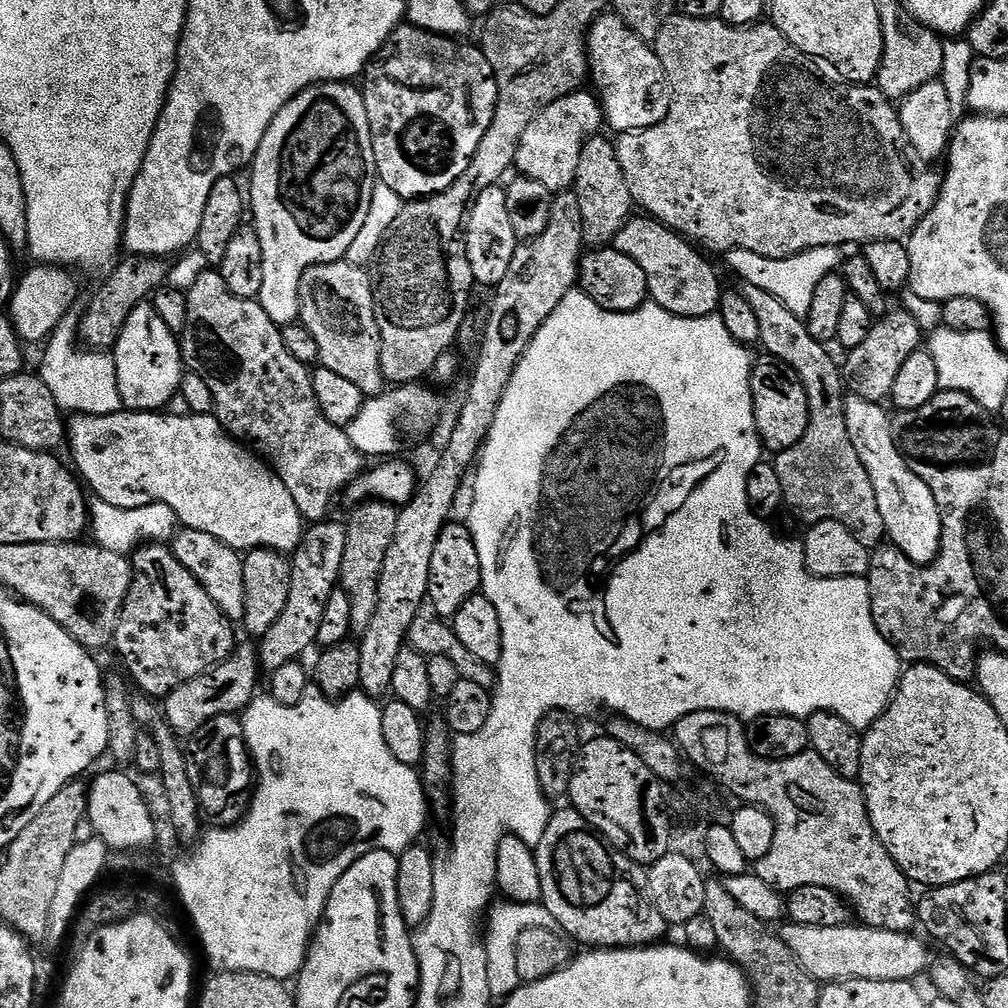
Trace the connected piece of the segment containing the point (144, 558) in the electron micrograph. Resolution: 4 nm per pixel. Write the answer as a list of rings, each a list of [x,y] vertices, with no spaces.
[[[145,543],[136,548],[131,562],[132,585],[119,615],[114,648],[120,651],[120,656],[128,667],[127,675],[131,683],[136,683],[143,695],[166,698],[178,686],[182,686],[182,682],[190,682],[190,678],[198,678],[198,674],[212,671],[236,651],[238,639],[236,640],[236,632],[232,629],[235,627],[233,621],[216,605],[214,598],[206,594],[198,578],[194,578],[189,568],[182,566],[171,547],[163,543]]]

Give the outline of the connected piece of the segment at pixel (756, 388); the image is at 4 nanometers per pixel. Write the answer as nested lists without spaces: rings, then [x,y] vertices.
[[[767,354],[755,357],[750,378],[752,391],[752,405],[754,406],[754,422],[756,435],[761,445],[768,448],[772,454],[779,454],[790,450],[806,434],[808,425],[808,399],[806,390],[802,386],[802,378],[794,374],[794,370],[778,358]]]

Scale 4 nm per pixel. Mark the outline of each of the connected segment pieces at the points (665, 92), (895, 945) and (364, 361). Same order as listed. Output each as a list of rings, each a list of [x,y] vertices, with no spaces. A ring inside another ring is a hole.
[[[605,14],[596,19],[588,37],[588,66],[590,80],[598,93],[600,107],[604,110],[607,127],[613,128],[613,133],[641,132],[643,128],[652,128],[666,118],[672,105],[672,93],[668,83],[668,71],[662,66],[655,47],[649,41],[642,39],[618,15]]]
[[[785,923],[778,935],[784,945],[795,954],[796,961],[818,982],[837,980],[873,980],[874,982],[915,981],[929,971],[928,948],[916,937],[906,932],[891,932],[881,928],[866,928],[855,923],[823,928]]]
[[[337,262],[319,264],[304,276],[300,289],[299,323],[318,342],[319,363],[326,370],[354,382],[366,398],[379,396],[385,391],[382,372],[380,327],[376,317],[376,290],[374,280],[363,267]]]

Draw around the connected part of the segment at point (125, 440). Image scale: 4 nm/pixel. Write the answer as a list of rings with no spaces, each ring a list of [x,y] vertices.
[[[121,410],[119,412],[106,412],[103,414],[76,414],[67,421],[66,424],[66,444],[70,449],[72,447],[72,460],[75,471],[79,477],[92,490],[97,499],[105,500],[111,506],[120,508],[141,508],[142,506],[150,506],[154,503],[165,503],[170,506],[177,514],[179,523],[184,528],[192,532],[201,532],[202,534],[210,534],[214,538],[218,538],[218,542],[222,542],[226,546],[237,550],[251,550],[253,548],[273,548],[276,552],[285,554],[295,553],[300,547],[300,541],[303,540],[306,531],[306,521],[301,516],[298,506],[294,506],[294,498],[290,494],[290,490],[286,490],[283,482],[276,477],[276,473],[268,467],[267,463],[257,453],[249,450],[241,441],[231,437],[225,432],[215,415],[198,416],[195,414],[183,414],[184,416],[164,416],[163,411],[159,412],[129,412]]]

